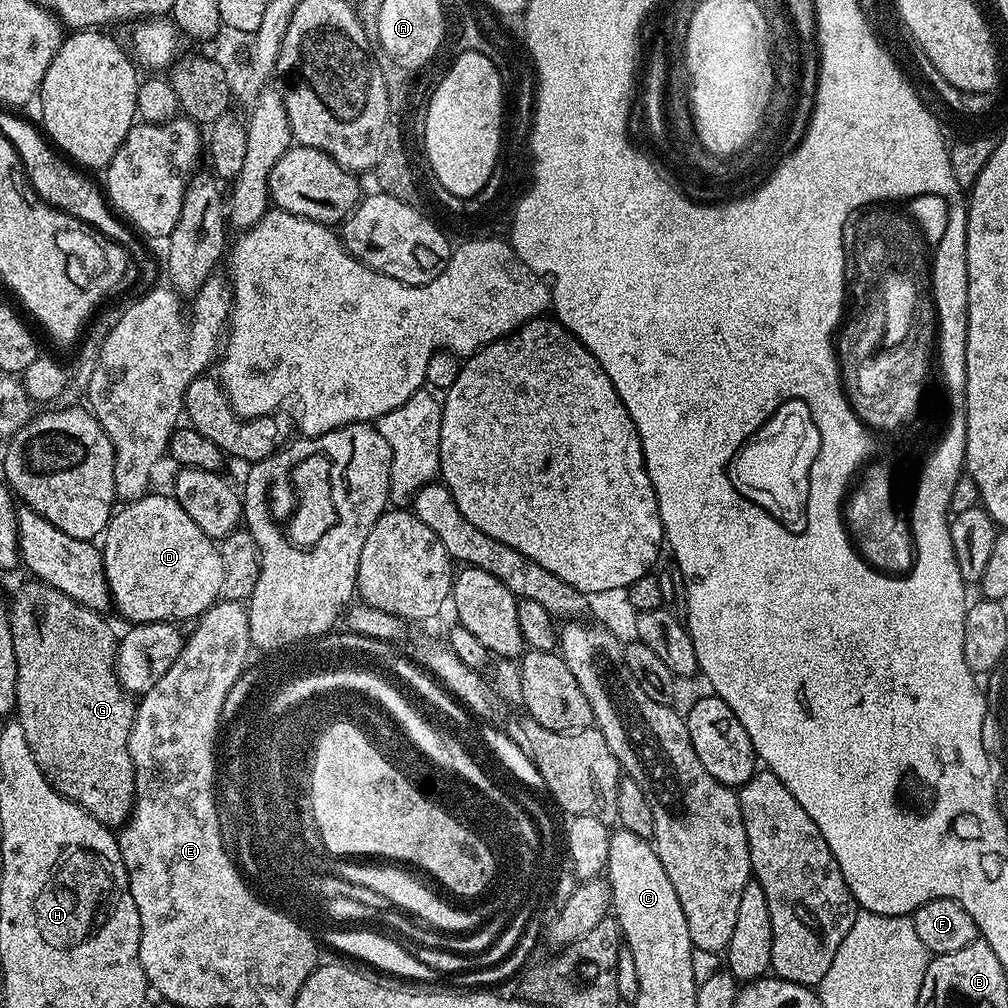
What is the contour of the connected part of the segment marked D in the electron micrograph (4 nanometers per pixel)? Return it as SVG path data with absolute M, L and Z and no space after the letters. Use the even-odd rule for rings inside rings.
M145 494L140 500L134 500L123 505L124 509L117 511L113 515L106 531L103 533L102 555L104 557L104 573L106 574L106 582L108 583L108 592L112 596L112 603L115 611L120 611L122 615L132 624L159 624L161 622L181 622L180 620L195 621L204 615L204 612L211 604L221 599L223 590L223 564L220 557L220 550L217 541L212 540L206 534L202 534L202 530L198 530L198 526L194 526L194 518L190 518L190 514L186 514L186 510L182 510L182 506L176 501L175 495L168 496L152 496L153 494Z

